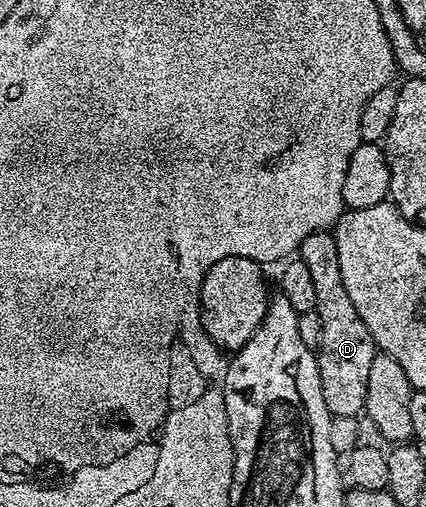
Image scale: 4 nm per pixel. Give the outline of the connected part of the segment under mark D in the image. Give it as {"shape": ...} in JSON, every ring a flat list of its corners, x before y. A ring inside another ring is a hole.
{"shape":[[331,232,306,235,298,250,298,259,306,263,314,282,314,299,318,319,322,319,322,343,315,350,318,375,322,379,322,399,333,417,356,417,363,410,366,383,370,379,370,363,376,358,377,347,372,342,362,315,354,311,346,287,342,287,342,271,338,271,336,239]]}

